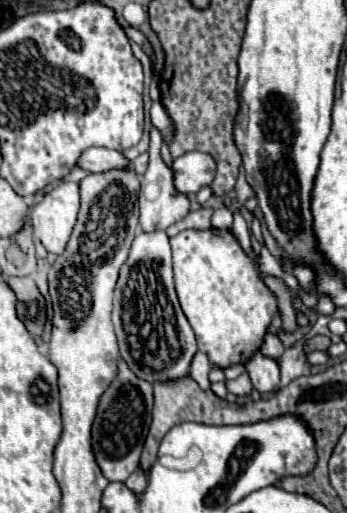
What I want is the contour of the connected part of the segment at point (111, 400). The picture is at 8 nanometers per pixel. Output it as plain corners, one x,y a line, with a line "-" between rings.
119,358
117,376
103,392
91,428
93,454
107,480
125,482
137,470
143,442
151,424
151,408
153,408
153,386
137,378
135,372
127,366
127,362

